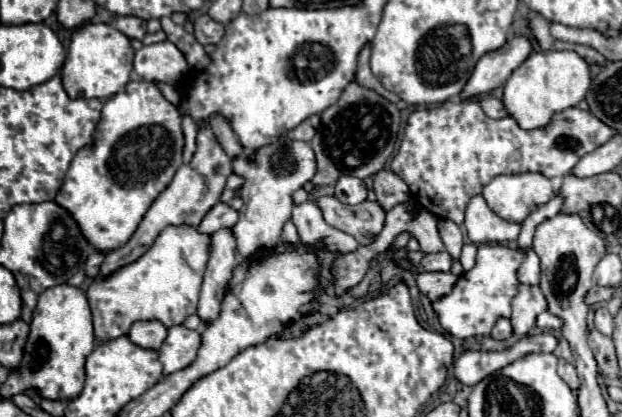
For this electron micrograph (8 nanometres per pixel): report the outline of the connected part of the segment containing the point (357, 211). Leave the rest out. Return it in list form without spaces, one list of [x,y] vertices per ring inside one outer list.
[[[319,197],[319,209],[329,225],[353,235],[361,245],[371,245],[385,225],[386,214],[377,201],[343,205],[335,197]]]

